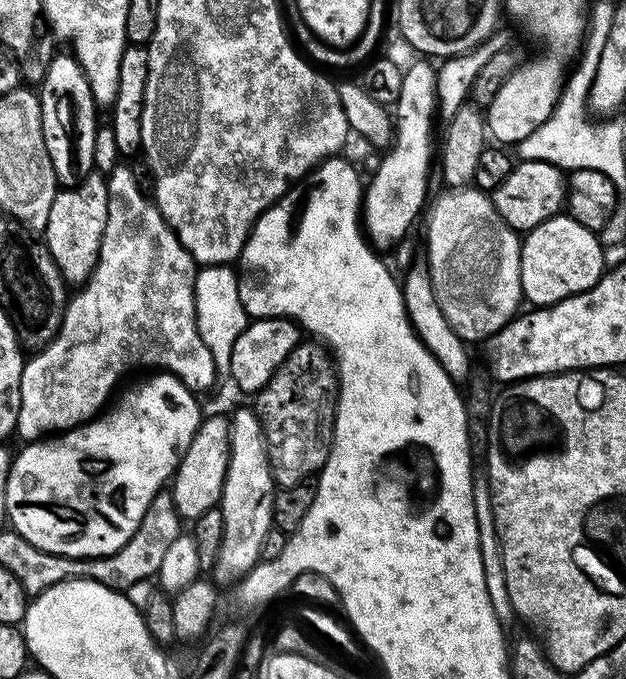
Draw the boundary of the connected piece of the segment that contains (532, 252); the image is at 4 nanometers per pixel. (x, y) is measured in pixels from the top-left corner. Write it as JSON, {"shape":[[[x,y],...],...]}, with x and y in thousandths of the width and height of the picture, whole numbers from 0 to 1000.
{"shape":[[[906,315],[885,317],[859,334],[848,336],[831,362],[831,414],[837,442],[850,451],[885,449],[942,427],[968,399],[965,370],[968,365],[960,349]]]}

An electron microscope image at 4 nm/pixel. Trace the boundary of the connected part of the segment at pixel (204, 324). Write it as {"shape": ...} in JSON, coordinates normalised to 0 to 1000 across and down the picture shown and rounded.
{"shape":[[[335,389],[321,393],[312,402],[313,420],[310,421],[310,445],[313,446],[313,473],[316,474],[316,492],[323,492],[323,504],[329,504],[332,523],[337,535],[353,551],[363,551],[367,545],[367,521],[374,515],[374,504],[387,492],[387,486],[395,483],[399,467],[395,457],[387,451],[383,437],[383,409],[375,393],[361,389]]]}

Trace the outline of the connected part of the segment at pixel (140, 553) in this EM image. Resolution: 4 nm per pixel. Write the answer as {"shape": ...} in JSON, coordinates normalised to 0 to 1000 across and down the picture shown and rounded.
{"shape":[[[257,722],[246,733],[246,739],[240,739],[240,747],[233,750],[220,781],[214,781],[208,798],[201,798],[195,810],[174,819],[147,819],[142,825],[120,826],[120,847],[129,854],[149,854],[163,863],[187,869],[201,869],[228,854],[243,854],[256,841],[265,809],[278,800],[278,792],[291,788],[288,776],[291,776],[291,767],[278,745],[273,723]]]}

